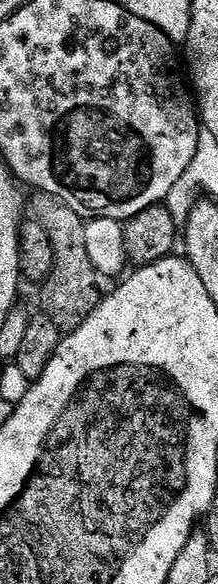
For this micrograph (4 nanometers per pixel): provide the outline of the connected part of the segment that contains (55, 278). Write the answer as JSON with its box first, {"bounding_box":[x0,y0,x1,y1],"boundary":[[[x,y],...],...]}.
{"bounding_box":[32,192,103,334],"boundary":[[[34,192],[32,220],[41,224],[47,231],[47,239],[51,239],[51,247],[55,250],[55,263],[51,267],[51,275],[40,286],[41,305],[46,317],[61,329],[62,334],[73,333],[95,311],[95,307],[103,296],[102,282],[95,263],[91,263],[91,255],[87,251],[86,218],[79,216],[67,203],[55,199],[46,193]]]}

